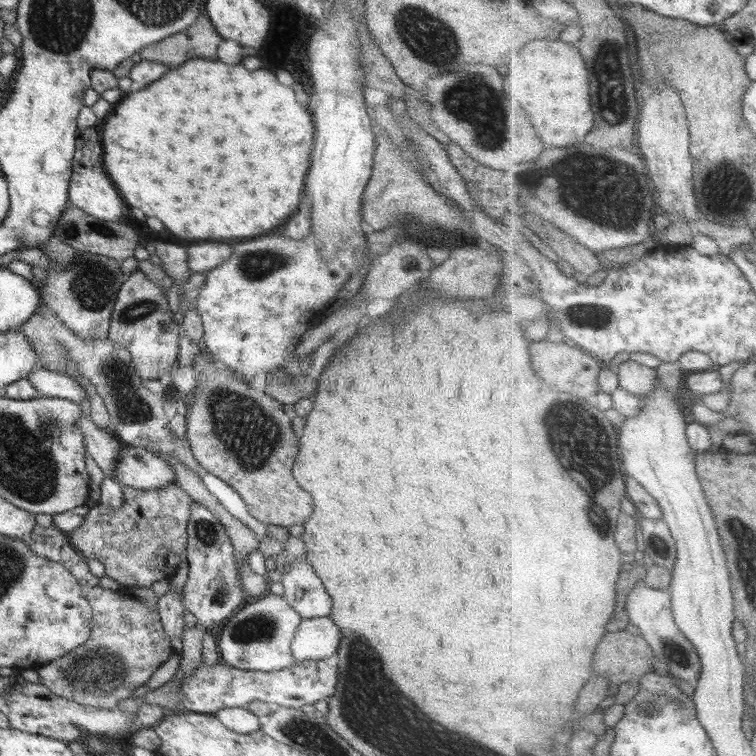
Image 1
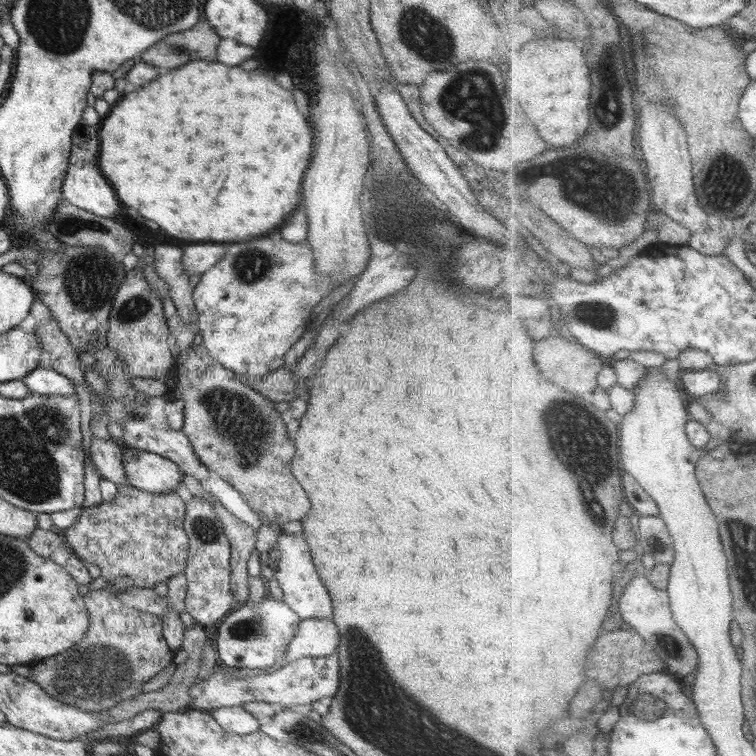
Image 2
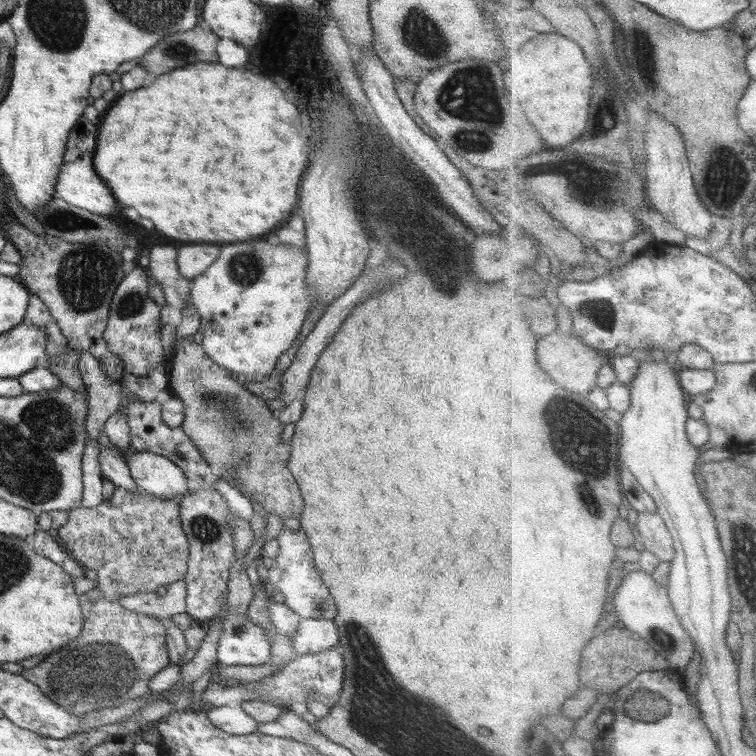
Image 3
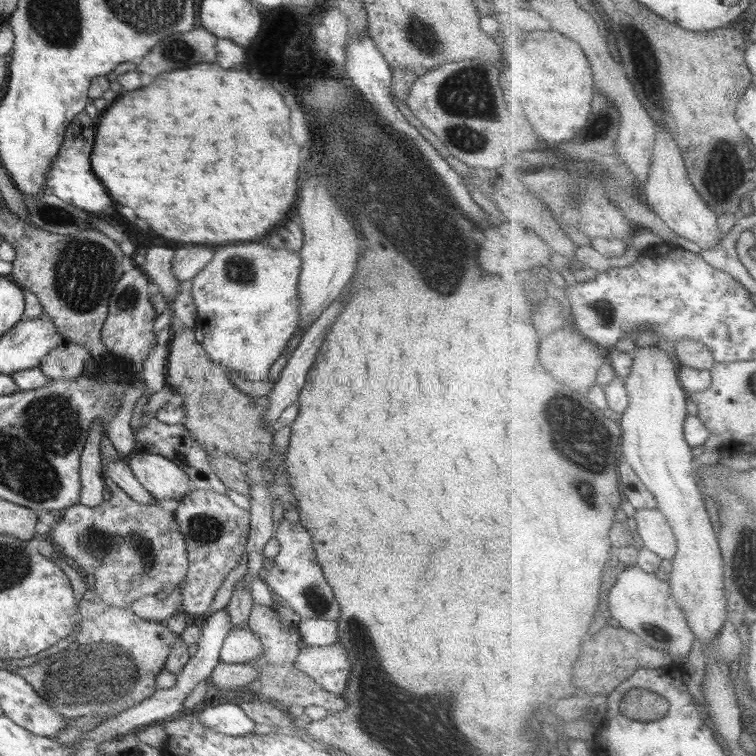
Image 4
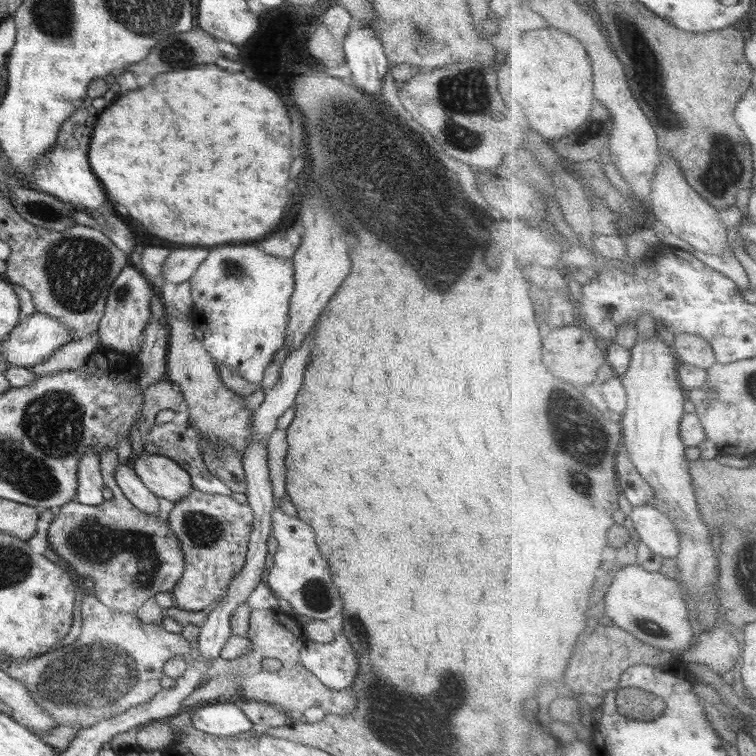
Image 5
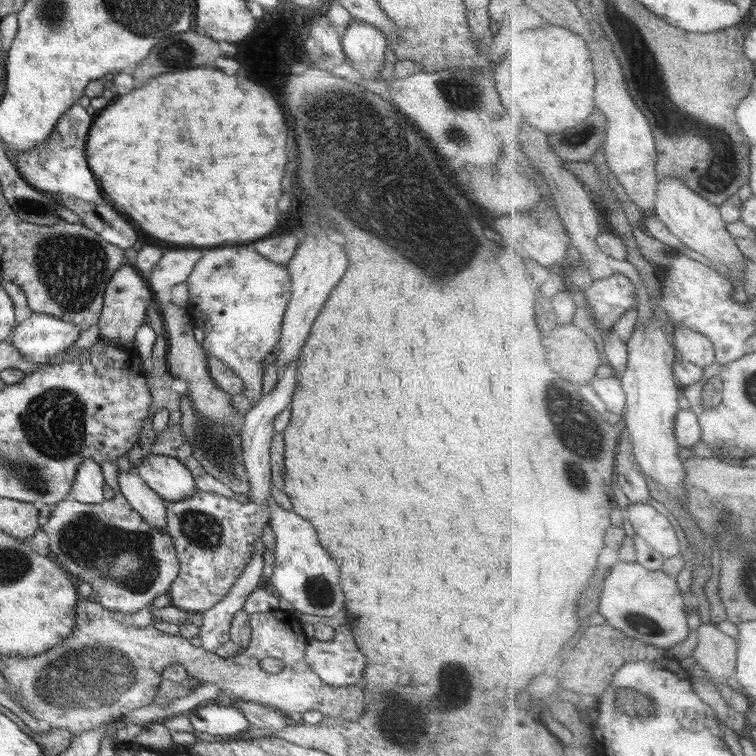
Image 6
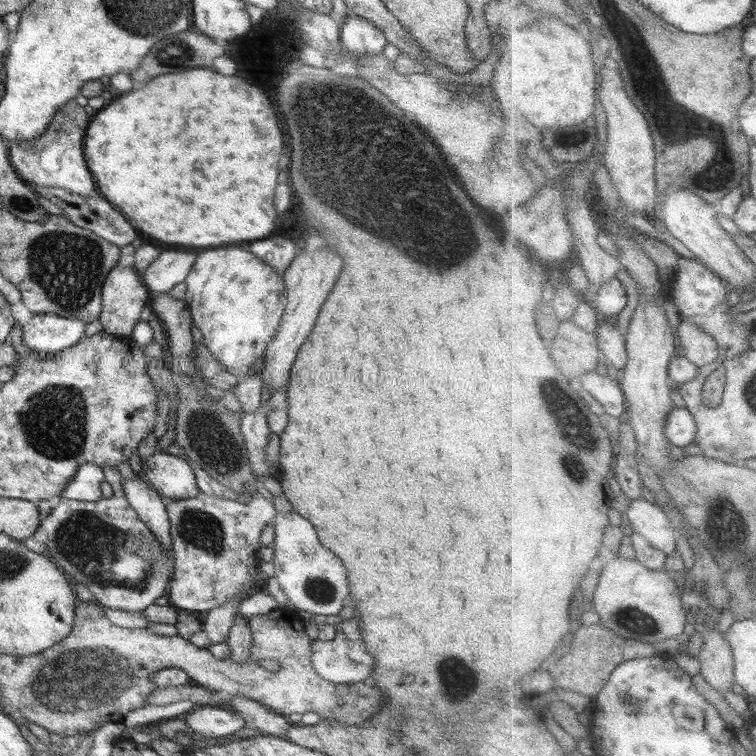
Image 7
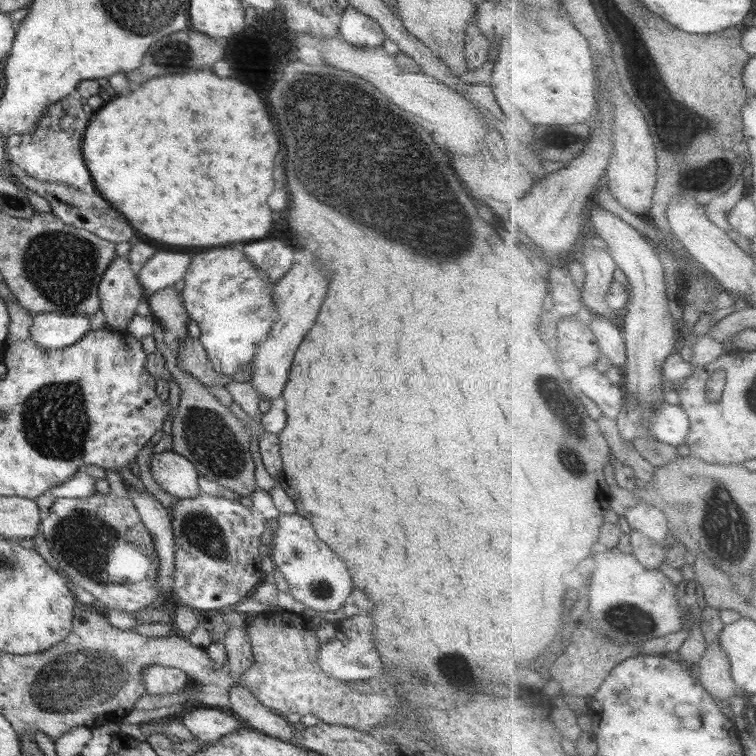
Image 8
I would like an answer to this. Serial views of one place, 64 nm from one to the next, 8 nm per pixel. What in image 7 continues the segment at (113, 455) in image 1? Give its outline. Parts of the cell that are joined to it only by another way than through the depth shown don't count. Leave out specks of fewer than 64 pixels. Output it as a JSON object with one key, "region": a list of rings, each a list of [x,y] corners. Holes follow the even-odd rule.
{"region":[[[123,478],[123,491],[139,519],[158,539],[161,547],[171,552],[170,521],[163,497],[141,478]]]}

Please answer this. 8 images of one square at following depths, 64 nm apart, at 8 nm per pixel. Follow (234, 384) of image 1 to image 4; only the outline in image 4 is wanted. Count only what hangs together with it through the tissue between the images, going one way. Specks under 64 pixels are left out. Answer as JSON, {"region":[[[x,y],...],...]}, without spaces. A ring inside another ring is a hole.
{"region":[[[182,327],[176,331],[168,348],[166,384],[180,394],[180,402],[185,410],[185,428],[205,448],[205,454],[212,460],[220,456],[234,456],[241,465],[250,460],[258,460],[266,473],[271,499],[280,500],[284,512],[290,506],[297,510],[285,467],[286,452],[272,453],[272,441],[278,428],[264,425],[266,411],[258,410],[254,398],[236,389],[236,385],[227,376],[228,368],[208,356],[203,343],[194,337],[194,330],[190,327]]]}

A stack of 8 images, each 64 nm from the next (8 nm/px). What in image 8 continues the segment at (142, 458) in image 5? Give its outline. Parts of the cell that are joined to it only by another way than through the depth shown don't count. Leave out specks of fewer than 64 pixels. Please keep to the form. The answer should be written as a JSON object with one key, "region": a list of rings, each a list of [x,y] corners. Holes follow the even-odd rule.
{"region":[[[176,452],[153,454],[150,473],[169,495],[177,499],[196,498],[202,493],[194,464]]]}

